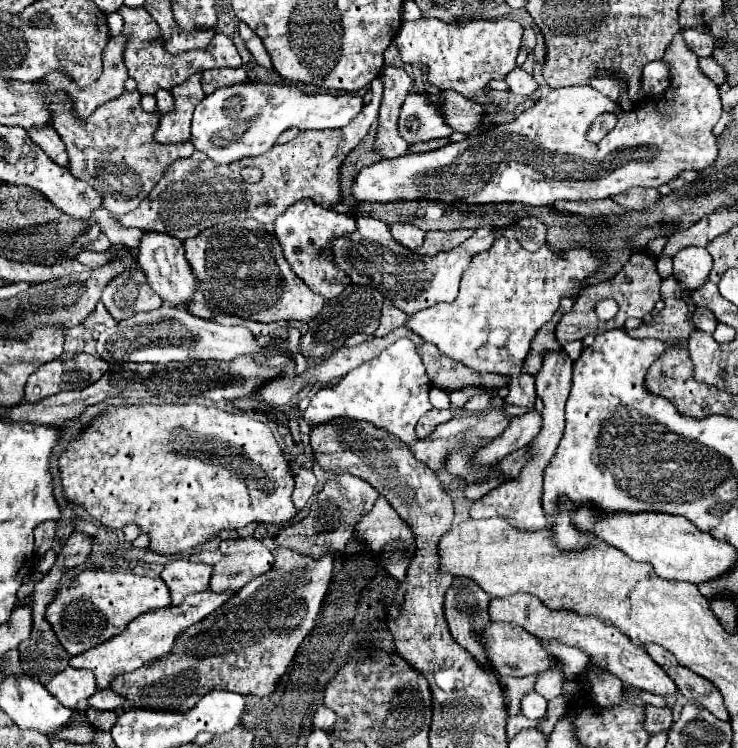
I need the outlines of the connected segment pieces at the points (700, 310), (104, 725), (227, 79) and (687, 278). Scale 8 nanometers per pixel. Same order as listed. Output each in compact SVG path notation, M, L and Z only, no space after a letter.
M696 307L696 311L694 311L694 323L696 323L696 327L700 331L706 331L706 333L714 333L714 329L718 325L714 313L710 309L706 309L706 307Z
M86 707L86 715L90 717L90 721L94 721L94 725L98 727L98 729L102 729L102 731L110 731L112 729L112 725L116 723L116 719L118 719L118 715L114 713L114 711L98 711L98 709L94 709L94 707Z
M242 67L238 69L206 69L202 75L202 89L204 93L212 93L216 87L226 87L234 83L248 81L246 71Z
M690 247L682 249L674 259L674 277L684 283L684 287L692 293L698 291L710 275L712 257L704 247Z

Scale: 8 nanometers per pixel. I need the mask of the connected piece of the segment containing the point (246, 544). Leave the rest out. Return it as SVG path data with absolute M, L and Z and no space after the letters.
M240 537L221 541L219 549L223 553L222 561L214 565L210 579L212 591L238 591L252 577L272 569L274 555L272 551L254 537Z

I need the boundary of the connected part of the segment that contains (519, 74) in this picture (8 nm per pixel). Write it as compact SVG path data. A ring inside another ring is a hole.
M514 69L508 73L506 83L510 85L512 93L520 93L520 95L530 95L538 89L538 83L534 81L534 77L530 73L526 73L524 69Z

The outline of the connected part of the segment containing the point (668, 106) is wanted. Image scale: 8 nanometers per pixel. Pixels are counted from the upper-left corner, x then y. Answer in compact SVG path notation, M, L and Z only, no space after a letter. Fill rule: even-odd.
M678 31L678 35L674 35L672 43L668 45L662 61L670 67L670 85L664 93L660 95L646 95L644 99L640 99L636 103L636 107L632 111L624 111L618 103L614 103L610 97L606 97L604 93L592 89L590 85L576 85L576 87L562 87L562 89L552 89L548 95L544 95L532 109L524 111L522 115L518 115L514 121L504 123L504 125L496 125L484 133L474 133L468 139L460 141L460 143L448 143L436 151L428 151L428 153L408 153L396 159L382 159L380 163L374 163L366 169L362 169L352 185L354 197L360 201L368 201L368 203L386 203L386 201L396 201L396 199L436 199L436 201L448 201L448 203L470 203L470 205L484 205L484 203L522 203L522 205L552 205L558 199L570 199L570 201L588 201L588 199L604 199L604 197L612 197L618 193L624 193L626 189L632 187L660 187L666 185L668 181L676 179L680 171L686 169L694 169L694 171L702 171L706 169L712 161L716 161L718 157L718 147L716 147L716 137L712 133L714 125L718 123L720 115L722 115L722 101L720 101L720 93L718 87L702 73L702 69L698 67L698 57L690 51L690 47L686 45L686 41L682 39L682 31ZM600 113L616 113L618 115L618 125L614 127L614 131L610 135L606 135L600 143L590 143L586 141L586 129L592 125L592 121L600 115Z

